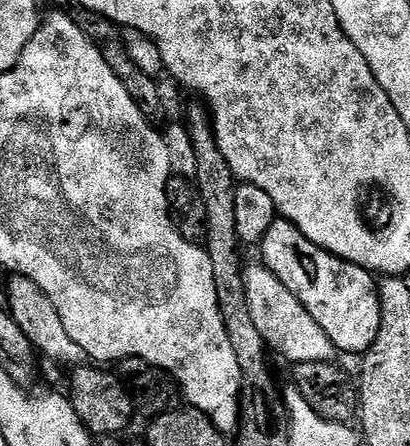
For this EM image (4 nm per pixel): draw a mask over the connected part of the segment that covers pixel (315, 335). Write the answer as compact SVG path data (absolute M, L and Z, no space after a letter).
M247 262L244 267L246 300L267 344L291 359L291 364L294 365L331 362L336 355L334 342L328 337L328 333L324 333L324 329L315 321L312 313L304 309L296 293L292 293L292 289L288 289L288 285L284 285L284 281L280 281L280 277L274 275L261 262L249 263Z

